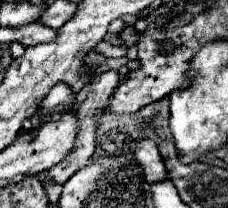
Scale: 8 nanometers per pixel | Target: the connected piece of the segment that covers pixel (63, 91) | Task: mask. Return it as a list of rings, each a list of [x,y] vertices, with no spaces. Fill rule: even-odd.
[[[57,83],[57,85],[49,91],[49,95],[43,99],[38,117],[40,119],[47,117],[50,111],[55,110],[55,107],[61,107],[61,105],[67,105],[69,111],[71,111],[75,99],[79,99],[79,97],[73,97],[73,95],[75,95],[75,93],[73,93],[65,83]]]

